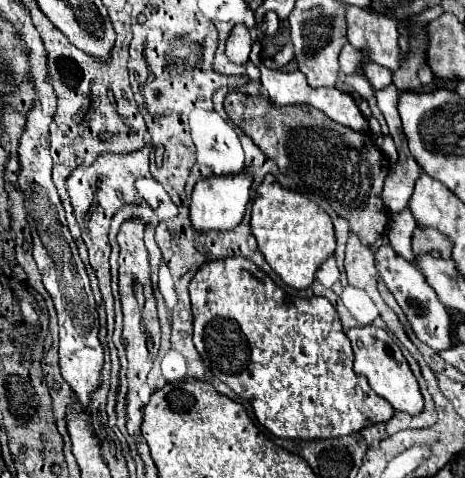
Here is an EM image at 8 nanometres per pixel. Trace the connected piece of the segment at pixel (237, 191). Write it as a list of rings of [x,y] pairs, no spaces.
[[[237,173],[231,177],[207,177],[201,179],[191,195],[191,205],[189,205],[189,219],[195,231],[231,231],[235,229],[245,213],[247,201],[249,201],[249,187],[251,187],[251,175],[247,173]]]

